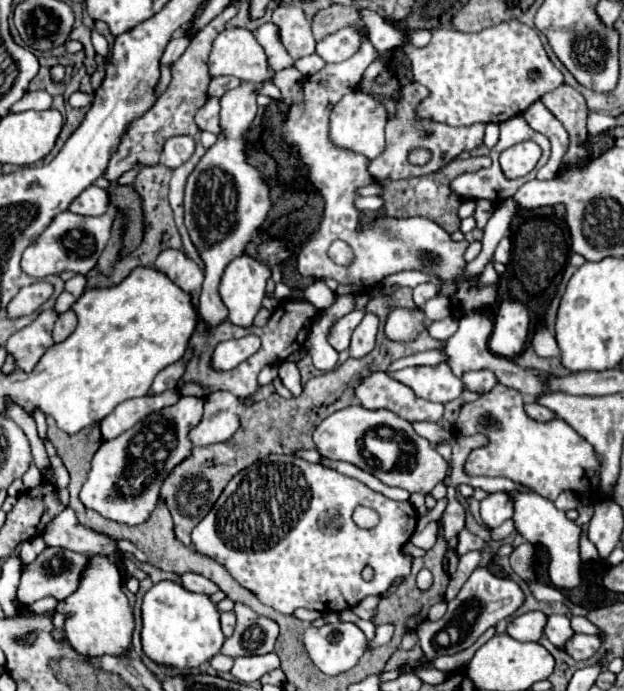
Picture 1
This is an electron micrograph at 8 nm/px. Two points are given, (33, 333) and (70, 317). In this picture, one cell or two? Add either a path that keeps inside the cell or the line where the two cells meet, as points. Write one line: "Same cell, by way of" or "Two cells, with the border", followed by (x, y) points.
Two cells, with the border (55, 343), (54, 339), (52, 338), (52, 330), (54, 324), (56, 323), (56, 320), (59, 318), (59, 315)

